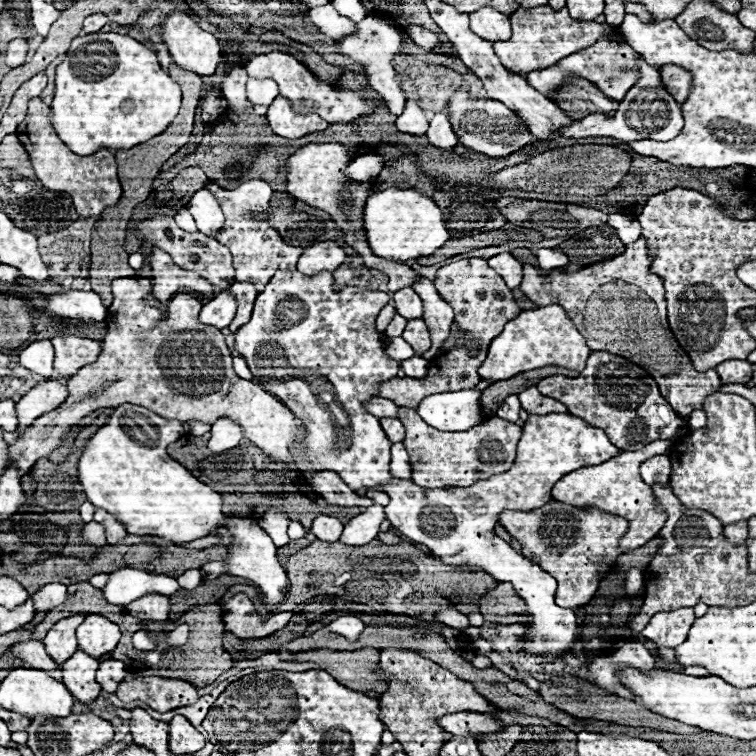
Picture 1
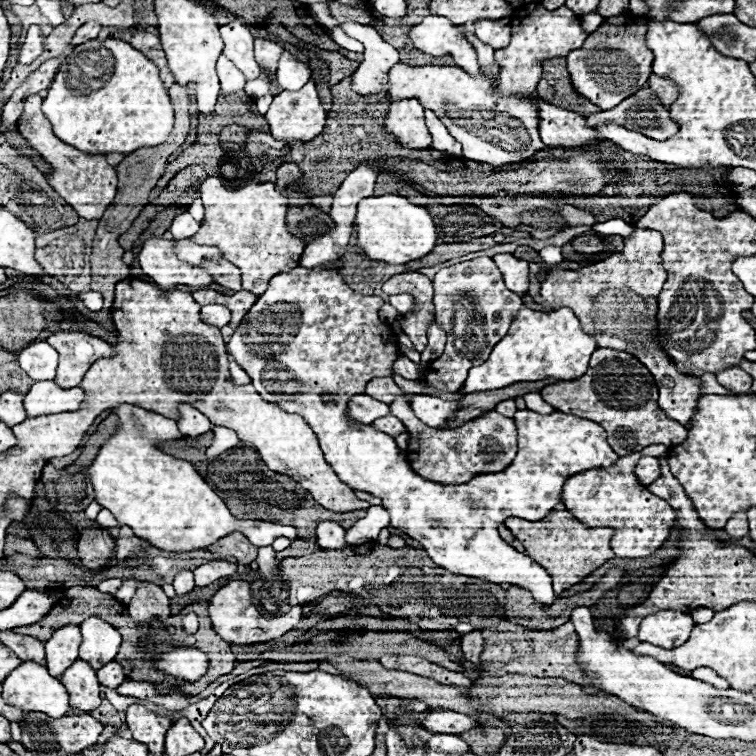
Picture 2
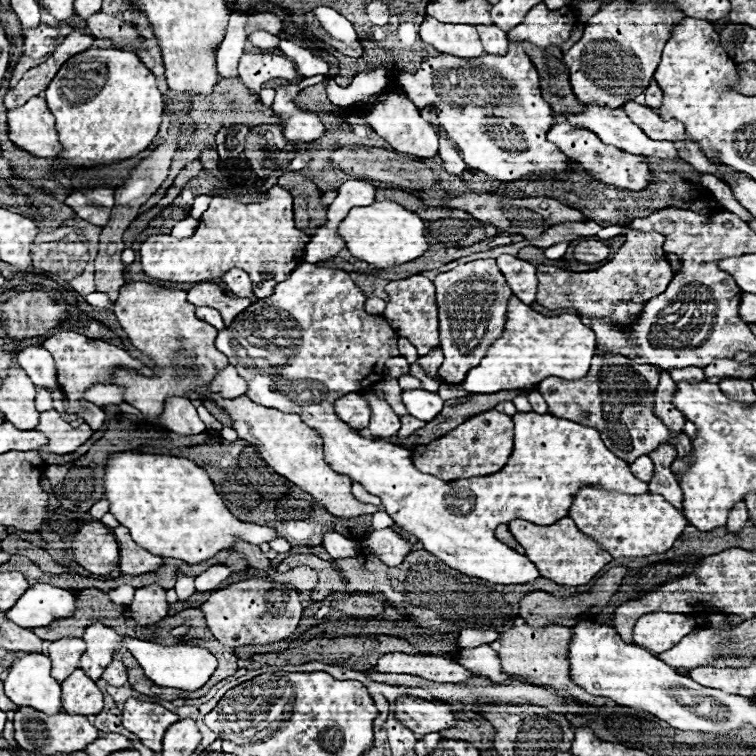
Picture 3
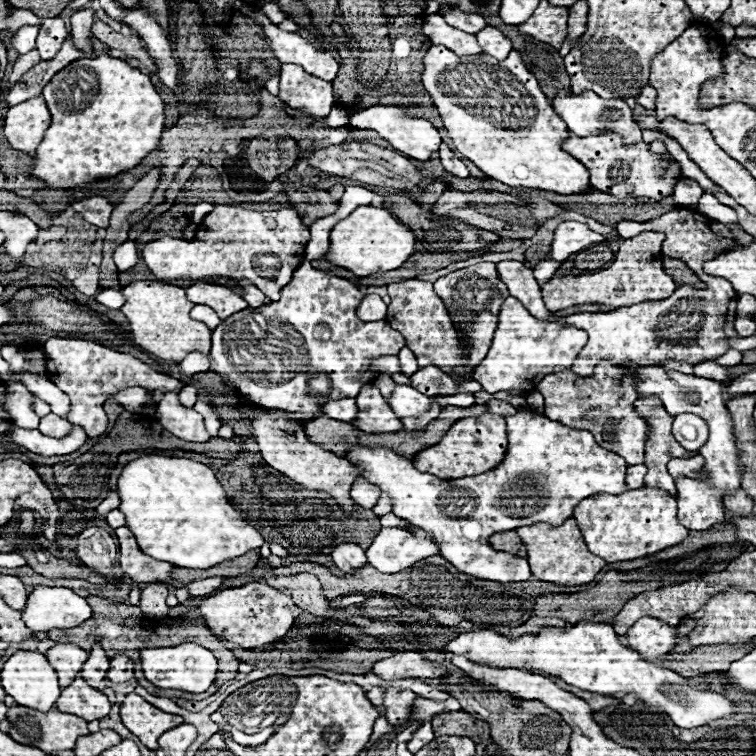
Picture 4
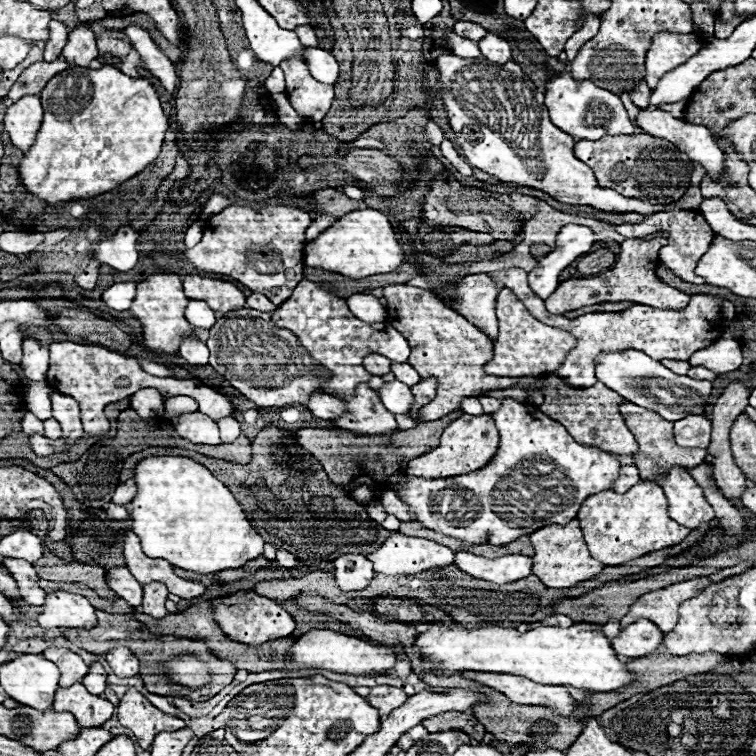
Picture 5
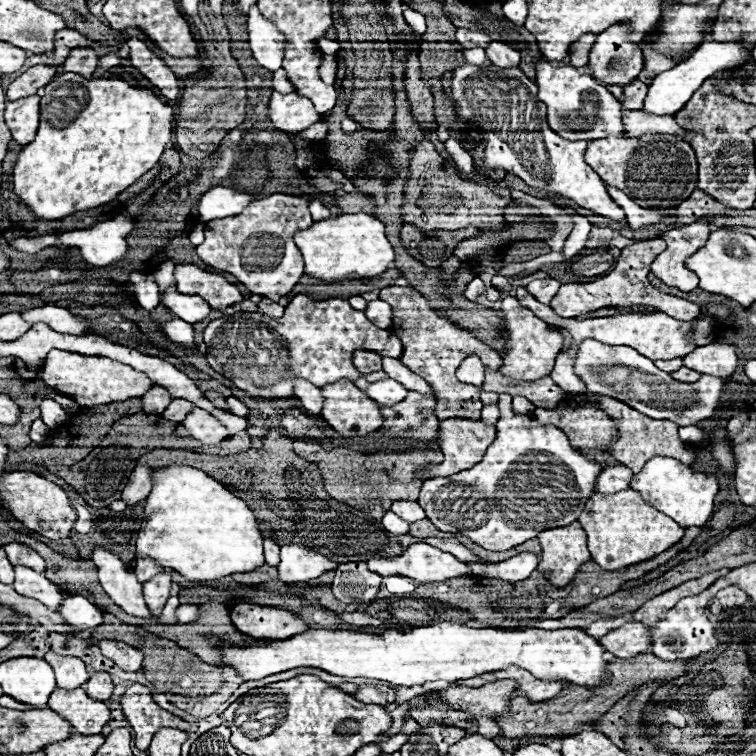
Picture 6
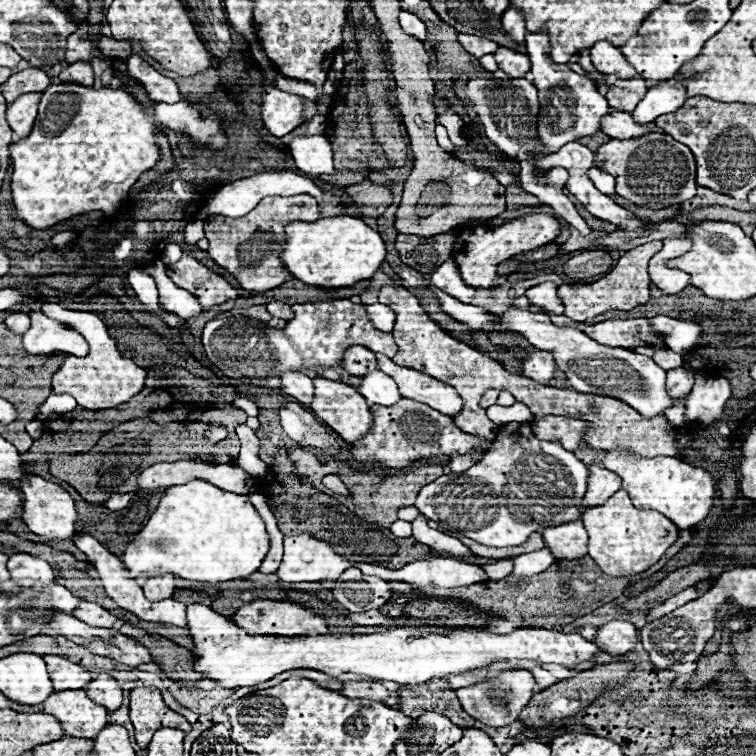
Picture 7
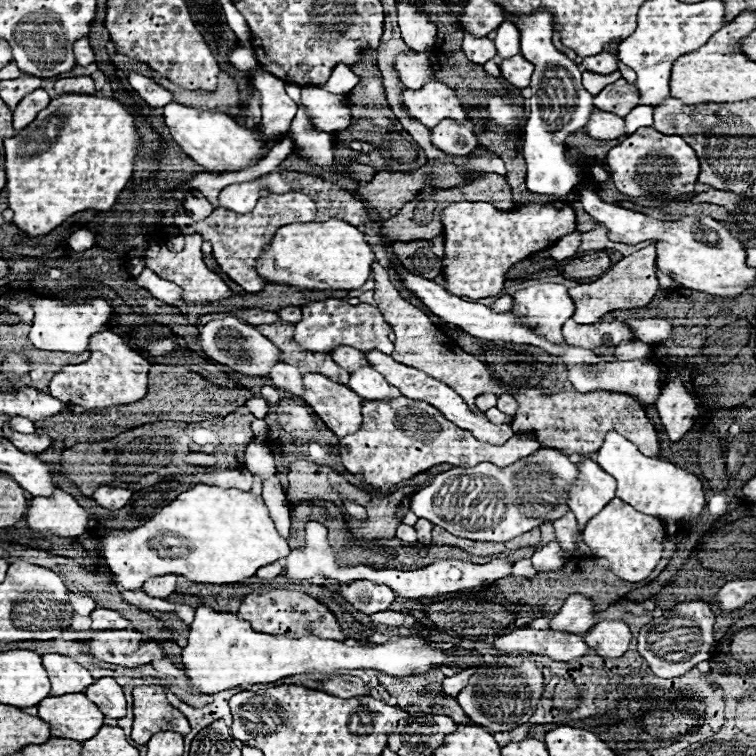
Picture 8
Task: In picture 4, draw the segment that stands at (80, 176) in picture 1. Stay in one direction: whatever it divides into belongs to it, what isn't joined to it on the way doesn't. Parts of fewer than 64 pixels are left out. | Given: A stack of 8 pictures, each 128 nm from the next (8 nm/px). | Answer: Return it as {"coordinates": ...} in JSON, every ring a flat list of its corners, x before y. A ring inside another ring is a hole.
{"coordinates":[[42,96,30,98,16,106,10,106,6,114,4,134,14,150,34,154,42,132,50,126,50,112],[92,196,92,198,84,198,78,200,74,204,70,204,74,212,78,212,80,216,84,216,86,222,98,226,98,228,106,228,110,214,112,214,112,204,102,198,102,196]]}

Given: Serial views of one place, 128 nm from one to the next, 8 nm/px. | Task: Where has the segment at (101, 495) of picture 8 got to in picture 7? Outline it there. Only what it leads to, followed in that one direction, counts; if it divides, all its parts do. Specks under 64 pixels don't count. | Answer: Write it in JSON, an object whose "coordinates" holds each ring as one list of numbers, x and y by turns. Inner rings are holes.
{"coordinates":[[114,494,114,496,110,496,110,498,104,502,104,506,106,506,108,510,116,512,116,510,126,508,130,500,132,500,132,498,130,498,130,494]]}

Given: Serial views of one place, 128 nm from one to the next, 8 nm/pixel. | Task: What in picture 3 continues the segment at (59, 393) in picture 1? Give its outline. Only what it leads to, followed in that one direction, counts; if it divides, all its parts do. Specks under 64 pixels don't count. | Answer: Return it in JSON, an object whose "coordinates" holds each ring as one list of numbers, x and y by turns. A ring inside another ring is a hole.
{"coordinates":[[116,384,110,386,94,386,90,390,84,392,84,398,88,402,94,402,98,406,106,406,106,404,124,404,122,402,122,388,118,388],[38,388,38,394,36,394,36,410,38,410,38,412,52,410,52,398,50,398,50,392,44,390,44,388]]}

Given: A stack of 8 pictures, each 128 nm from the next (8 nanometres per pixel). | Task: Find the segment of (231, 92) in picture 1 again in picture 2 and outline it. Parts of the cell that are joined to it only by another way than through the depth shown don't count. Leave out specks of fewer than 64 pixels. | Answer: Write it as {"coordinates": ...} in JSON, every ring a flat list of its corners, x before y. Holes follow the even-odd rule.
{"coordinates":[[224,54,218,58,218,78,224,92,244,90,246,83,244,75,238,72,238,68,234,68,234,64,230,64,230,60,226,60]]}

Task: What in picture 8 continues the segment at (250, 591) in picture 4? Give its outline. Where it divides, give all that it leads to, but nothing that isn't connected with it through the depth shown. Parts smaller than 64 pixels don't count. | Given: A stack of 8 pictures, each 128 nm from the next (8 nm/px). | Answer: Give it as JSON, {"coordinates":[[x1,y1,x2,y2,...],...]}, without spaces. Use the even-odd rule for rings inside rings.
{"coordinates":[[294,590,252,592,242,600,238,616,242,620,248,620,256,632,288,636,288,638,318,636,318,638,330,638,330,640,346,640,340,624,336,622,336,616,324,604,320,604,316,598,304,592,294,592]]}

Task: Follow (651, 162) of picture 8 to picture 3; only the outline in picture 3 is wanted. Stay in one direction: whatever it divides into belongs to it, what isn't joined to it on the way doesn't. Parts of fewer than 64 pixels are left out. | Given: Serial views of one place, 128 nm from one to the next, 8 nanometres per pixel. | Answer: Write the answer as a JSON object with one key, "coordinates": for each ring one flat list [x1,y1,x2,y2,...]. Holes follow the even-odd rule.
{"coordinates":[[556,114,554,118,556,118,556,124,548,132,548,140,554,142,570,160,580,162,582,168,590,176,594,176,598,182,604,182,608,186,616,186,620,190,630,190,630,192,640,192,640,190,644,190,644,188,648,188,652,184,650,168,648,168,648,164,644,162,642,156,628,154,628,152,624,152,620,148,604,144,594,132,570,126,568,120,562,114]]}

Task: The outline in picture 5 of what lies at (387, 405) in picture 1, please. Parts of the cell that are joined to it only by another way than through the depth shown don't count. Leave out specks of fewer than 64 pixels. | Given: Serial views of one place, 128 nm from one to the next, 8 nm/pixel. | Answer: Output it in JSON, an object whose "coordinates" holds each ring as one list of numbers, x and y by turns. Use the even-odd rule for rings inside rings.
{"coordinates":[[312,392,312,394,310,394,310,400,308,400,308,404,306,404,306,408,308,408,316,418,334,420,334,418,338,418,338,416,346,410,346,404,340,402,340,400,334,398,334,396,330,396,330,394]]}

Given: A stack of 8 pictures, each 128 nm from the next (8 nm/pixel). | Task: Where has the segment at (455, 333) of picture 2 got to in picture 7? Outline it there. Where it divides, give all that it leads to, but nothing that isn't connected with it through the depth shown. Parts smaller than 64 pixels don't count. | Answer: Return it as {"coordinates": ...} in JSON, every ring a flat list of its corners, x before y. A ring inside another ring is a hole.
{"coordinates":[[448,260,442,266,438,266,438,270,432,274,432,284,436,288,444,290,446,294,462,300,462,302,470,302,470,298,476,294,474,288,470,288,470,286,466,286,462,282,462,276,458,272,458,266,452,260]]}

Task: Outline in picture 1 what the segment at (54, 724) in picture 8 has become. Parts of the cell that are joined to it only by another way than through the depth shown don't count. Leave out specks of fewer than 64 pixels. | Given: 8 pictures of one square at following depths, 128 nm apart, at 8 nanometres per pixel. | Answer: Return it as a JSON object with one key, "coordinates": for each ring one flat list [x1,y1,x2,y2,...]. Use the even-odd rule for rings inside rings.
{"coordinates":[[76,650,76,654,62,664,62,682,66,684,66,688,70,688,70,694,82,704,94,702,100,694,98,682,94,678,98,664,100,662,96,658,86,656,82,650]]}

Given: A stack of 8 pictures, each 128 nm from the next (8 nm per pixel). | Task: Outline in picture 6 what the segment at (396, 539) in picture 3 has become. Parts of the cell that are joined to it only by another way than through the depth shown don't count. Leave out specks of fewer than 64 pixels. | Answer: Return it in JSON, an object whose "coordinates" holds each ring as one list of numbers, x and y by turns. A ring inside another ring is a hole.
{"coordinates":[[426,542,420,544,412,544,402,556,396,558,378,558,378,560,368,560,368,568,372,572,378,572,380,576,408,576,416,582,442,582,442,580,450,580,450,578,458,578,458,576,472,576,470,568,464,562,458,562,452,554,442,552,438,548,432,548]]}

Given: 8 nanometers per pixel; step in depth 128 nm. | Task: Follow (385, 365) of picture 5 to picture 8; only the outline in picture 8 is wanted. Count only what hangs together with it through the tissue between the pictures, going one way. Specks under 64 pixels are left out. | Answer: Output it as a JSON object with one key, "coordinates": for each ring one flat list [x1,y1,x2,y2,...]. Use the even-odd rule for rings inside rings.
{"coordinates":[[334,348,334,350,330,352,330,356,332,356,332,360,334,360,338,366,342,366,342,368,348,370,348,372,354,372,354,370,358,370,358,368,368,366,366,356,364,356,360,350,354,350,354,348]]}

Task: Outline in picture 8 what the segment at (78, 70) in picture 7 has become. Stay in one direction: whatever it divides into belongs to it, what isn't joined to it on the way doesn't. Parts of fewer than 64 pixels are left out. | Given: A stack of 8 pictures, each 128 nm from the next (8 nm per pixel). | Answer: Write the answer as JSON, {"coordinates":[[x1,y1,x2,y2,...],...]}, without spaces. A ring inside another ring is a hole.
{"coordinates":[[88,76,82,78,62,78,54,84,54,96,62,96,62,94,96,94,94,88,94,80]]}

